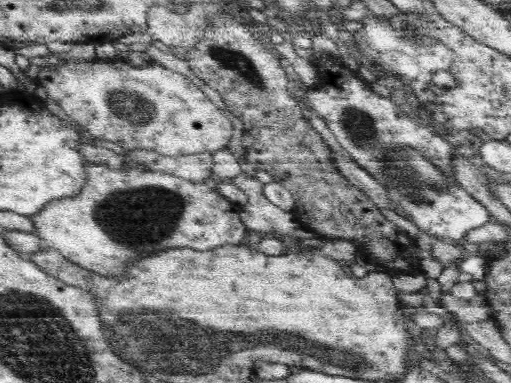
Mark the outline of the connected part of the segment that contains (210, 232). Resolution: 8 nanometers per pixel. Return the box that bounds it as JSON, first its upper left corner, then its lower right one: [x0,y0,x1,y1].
[30,162,248,274]

